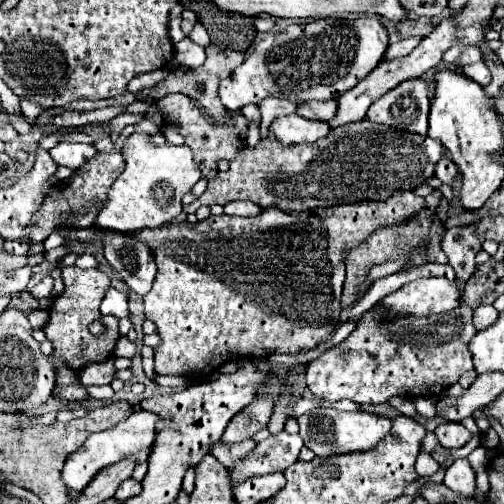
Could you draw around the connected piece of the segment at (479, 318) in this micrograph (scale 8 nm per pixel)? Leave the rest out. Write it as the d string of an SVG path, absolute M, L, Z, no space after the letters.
M480 306L480 308L474 310L474 320L472 322L476 324L478 330L484 330L484 328L492 326L496 322L496 318L498 318L498 312L496 312L494 306Z

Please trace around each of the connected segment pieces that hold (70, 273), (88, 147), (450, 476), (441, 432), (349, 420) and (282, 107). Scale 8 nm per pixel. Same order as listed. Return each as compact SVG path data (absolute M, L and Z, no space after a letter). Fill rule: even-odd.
M62 266L62 278L64 278L64 292L60 296L54 296L50 302L50 320L42 328L46 338L52 342L54 350L48 356L50 364L58 370L60 364L70 368L76 376L82 368L86 368L92 362L104 362L114 356L114 346L120 338L118 332L118 318L116 316L104 316L100 314L100 302L110 286L110 278L98 270L82 270L78 266ZM100 318L106 324L106 332L100 336L90 334L88 324L92 320Z
M60 142L50 150L50 156L58 166L66 166L72 170L80 168L86 160L90 160L96 154L98 150L94 144L74 144L74 142Z
M466 458L462 460L454 460L448 468L446 468L446 478L444 484L454 490L454 492L462 492L468 498L476 496L476 476L474 470L470 466L470 462Z
M444 422L436 426L434 434L444 448L462 448L472 436L462 424L456 424L456 422Z
M314 408L308 414L298 416L300 424L300 436L304 440L304 446L310 448L316 456L332 456L332 454L352 454L352 452L368 452L384 440L384 436L392 428L392 420L368 412L342 412L334 408Z
M266 98L258 108L262 112L262 120L260 124L260 136L262 139L267 137L270 126L270 120L274 120L276 116L286 116L290 112L296 112L296 108L300 106L300 102L292 102L292 100L284 100L284 98Z

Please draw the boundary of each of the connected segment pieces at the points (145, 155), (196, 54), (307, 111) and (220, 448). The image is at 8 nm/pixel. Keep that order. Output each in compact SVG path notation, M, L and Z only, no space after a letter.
M132 134L122 148L122 156L126 160L126 170L112 184L96 224L106 230L136 232L142 228L158 228L174 220L182 212L182 196L188 194L202 176L192 158L192 150L172 144L156 148L150 144L150 136Z
M184 38L176 44L176 60L182 64L182 66L188 66L188 68L196 68L198 64L204 62L204 48L194 44L190 38Z
M328 100L328 102L306 102L298 108L298 114L310 120L320 120L320 122L328 122L332 120L332 116L336 114L336 100Z
M244 440L240 444L214 444L210 448L210 454L216 456L228 470L232 470L236 466L238 460L242 460L242 456L248 456L248 452L252 452L252 448L256 448L256 442L254 440Z

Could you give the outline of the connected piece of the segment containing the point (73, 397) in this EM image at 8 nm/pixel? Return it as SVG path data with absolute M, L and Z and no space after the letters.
M72 384L72 386L64 386L64 388L56 386L54 396L58 400L64 400L64 402L82 402L88 398L88 392L82 384Z

